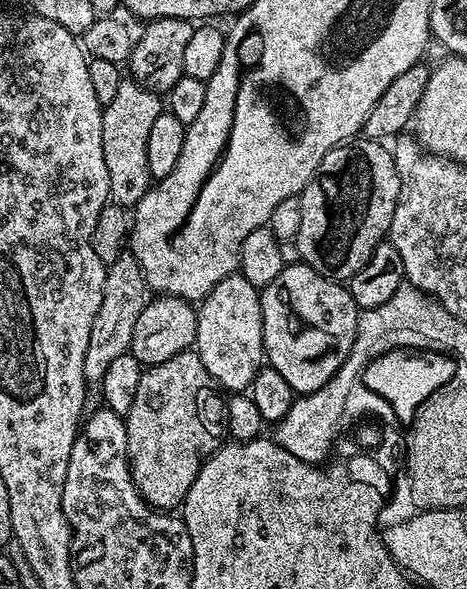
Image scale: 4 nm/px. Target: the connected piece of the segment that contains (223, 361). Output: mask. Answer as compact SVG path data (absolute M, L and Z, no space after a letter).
M240 274L223 278L223 282L216 284L208 292L204 300L200 301L197 308L197 339L195 341L195 350L199 354L203 366L207 366L207 374L211 374L211 378L226 393L244 393L249 385L252 384L255 374L263 367L266 355L265 339L263 338L261 293L258 288L251 286L251 282L247 282L247 278L243 278Z

